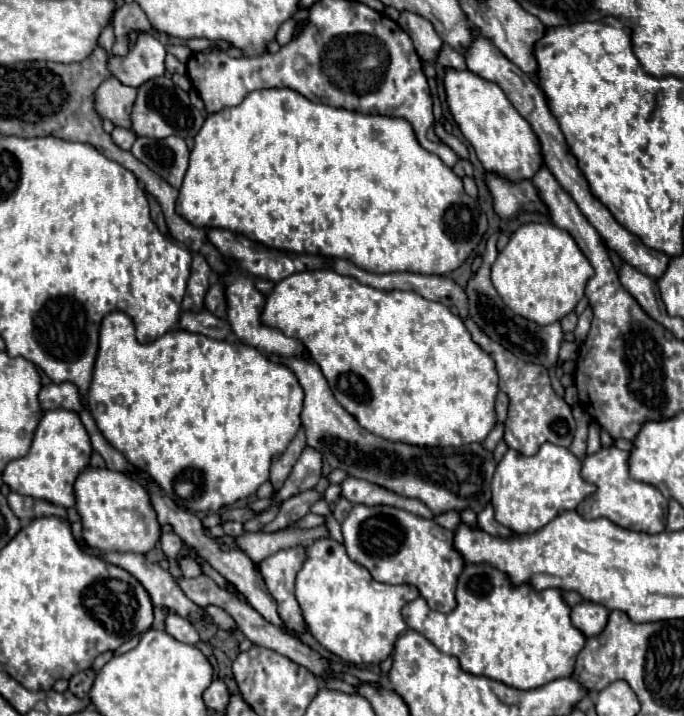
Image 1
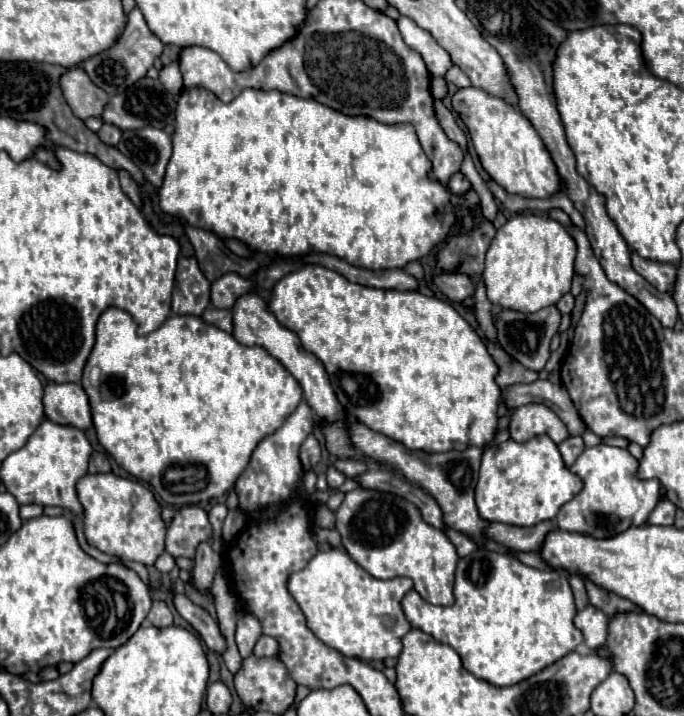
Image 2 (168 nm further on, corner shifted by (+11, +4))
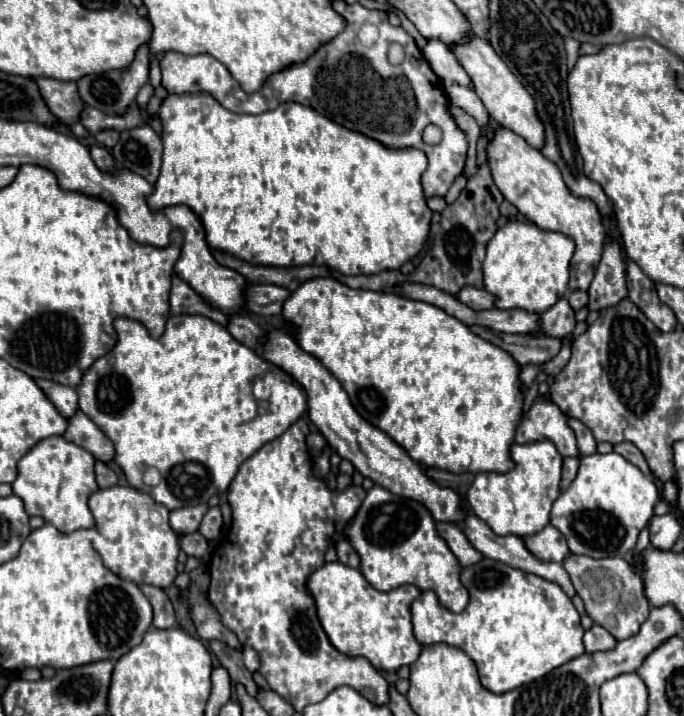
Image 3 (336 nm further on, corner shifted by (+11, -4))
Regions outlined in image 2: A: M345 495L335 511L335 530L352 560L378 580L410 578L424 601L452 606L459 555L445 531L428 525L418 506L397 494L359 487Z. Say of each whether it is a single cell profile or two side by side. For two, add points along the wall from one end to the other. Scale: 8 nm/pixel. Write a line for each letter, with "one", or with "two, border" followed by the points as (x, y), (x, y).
A: one

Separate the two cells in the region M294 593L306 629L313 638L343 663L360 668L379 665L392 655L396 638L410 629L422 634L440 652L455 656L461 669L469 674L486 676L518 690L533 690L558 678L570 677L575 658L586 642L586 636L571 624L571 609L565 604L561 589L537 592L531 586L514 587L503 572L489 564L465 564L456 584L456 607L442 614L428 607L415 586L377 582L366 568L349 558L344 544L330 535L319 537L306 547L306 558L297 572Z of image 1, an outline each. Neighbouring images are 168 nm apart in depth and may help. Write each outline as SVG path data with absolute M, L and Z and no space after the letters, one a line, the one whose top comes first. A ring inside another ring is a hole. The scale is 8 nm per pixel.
M330 535L319 537L306 547L306 558L295 579L294 593L300 606L306 629L326 650L345 664L355 667L379 665L392 655L396 638L408 631L402 616L403 607L420 596L419 590L409 584L391 585L377 582L366 568L353 562L341 542Z
M465 564L458 576L455 599L453 611L442 614L431 610L426 600L418 596L403 607L404 622L408 629L422 634L440 652L455 656L461 669L475 676L486 676L518 690L533 690L558 678L570 677L586 636L571 624L571 609L565 604L561 589L549 588L537 592L531 586L514 587L503 572L489 564Z

